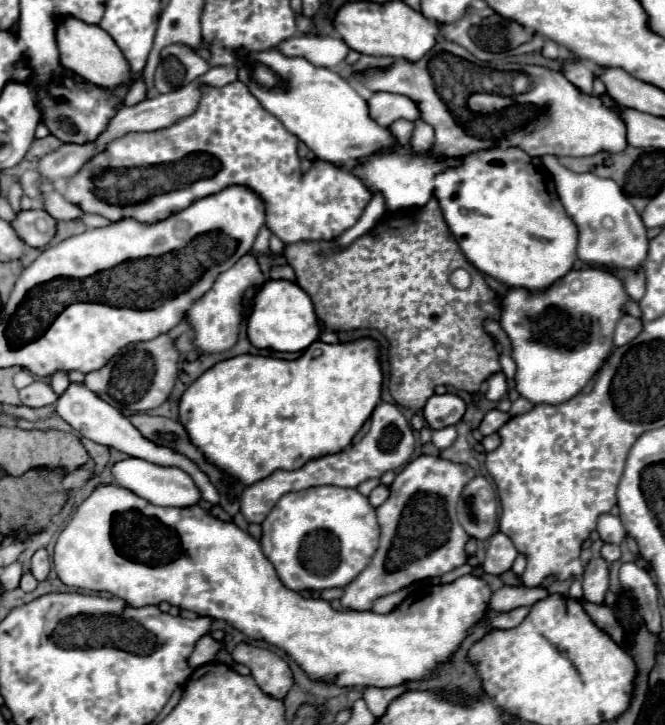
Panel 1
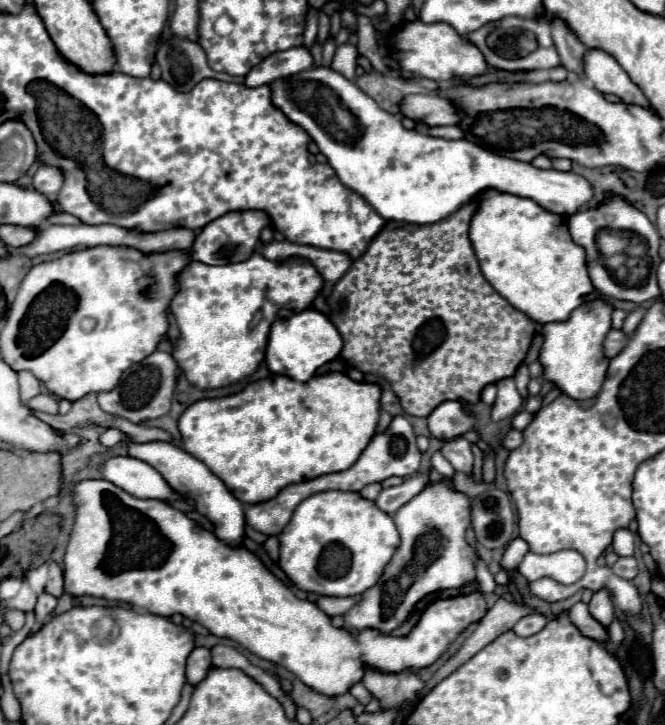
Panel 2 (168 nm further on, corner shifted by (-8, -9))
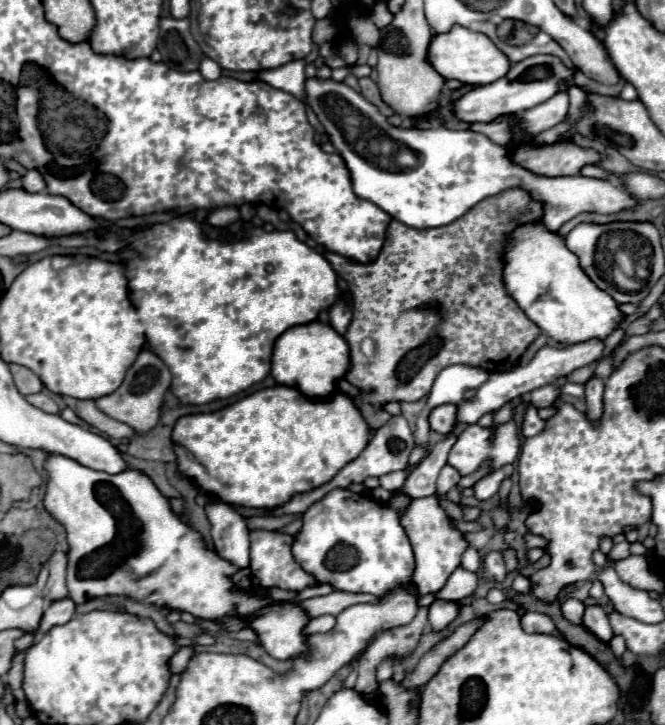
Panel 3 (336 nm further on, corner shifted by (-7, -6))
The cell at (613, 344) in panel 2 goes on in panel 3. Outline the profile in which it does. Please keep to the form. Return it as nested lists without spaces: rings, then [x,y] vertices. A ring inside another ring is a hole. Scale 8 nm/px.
[[[590,340],[590,342],[584,342],[584,344],[560,346],[560,348],[544,346],[544,348],[540,348],[536,352],[536,356],[526,366],[516,366],[510,372],[494,372],[494,374],[490,374],[490,378],[476,390],[474,398],[472,400],[464,400],[458,406],[456,422],[460,422],[460,424],[476,424],[484,414],[500,410],[506,402],[516,400],[516,398],[520,398],[520,396],[524,396],[524,394],[528,394],[528,392],[532,392],[532,390],[536,390],[540,386],[552,384],[554,380],[564,378],[570,372],[582,368],[582,366],[588,366],[590,362],[600,360],[602,358],[602,350],[604,350],[604,342],[602,340]]]

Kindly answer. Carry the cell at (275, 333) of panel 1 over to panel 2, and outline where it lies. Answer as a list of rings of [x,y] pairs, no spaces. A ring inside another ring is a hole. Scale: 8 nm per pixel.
[[[303,309],[299,313],[281,311],[271,325],[267,351],[265,351],[265,363],[271,373],[287,375],[297,381],[307,381],[315,375],[317,367],[335,359],[341,353],[341,347],[343,347],[343,341],[339,331],[323,313],[315,309]]]

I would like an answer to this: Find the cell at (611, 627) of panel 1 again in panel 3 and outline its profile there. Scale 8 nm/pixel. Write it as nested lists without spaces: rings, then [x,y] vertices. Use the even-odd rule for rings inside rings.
[[[570,598],[570,600],[566,600],[566,602],[560,604],[562,616],[564,616],[568,622],[572,622],[572,624],[582,624],[584,608],[586,608],[586,606],[584,606],[580,600],[574,600],[574,598]]]

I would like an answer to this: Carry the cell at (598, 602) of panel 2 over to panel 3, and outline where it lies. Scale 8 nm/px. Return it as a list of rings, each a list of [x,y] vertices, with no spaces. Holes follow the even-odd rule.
[[[588,606],[586,608],[582,626],[588,632],[592,632],[604,644],[608,644],[612,640],[612,636],[614,636],[612,628],[610,628],[610,622],[608,622],[608,616],[606,616],[606,612],[600,606]]]

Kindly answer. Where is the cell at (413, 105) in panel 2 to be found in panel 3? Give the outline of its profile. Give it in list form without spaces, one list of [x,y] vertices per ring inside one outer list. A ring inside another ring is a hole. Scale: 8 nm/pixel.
[[[536,54],[530,56],[510,68],[510,72],[486,86],[472,88],[456,102],[456,116],[464,122],[490,122],[502,114],[518,114],[522,110],[534,108],[548,98],[552,98],[556,92],[562,90],[562,84],[574,76],[576,68],[568,68],[558,56],[552,54]]]

